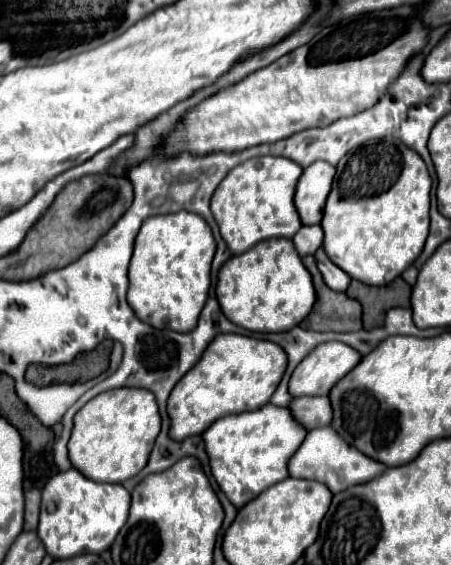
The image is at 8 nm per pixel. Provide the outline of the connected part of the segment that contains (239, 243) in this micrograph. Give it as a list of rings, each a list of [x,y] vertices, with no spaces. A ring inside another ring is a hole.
[[[258,156],[232,168],[216,188],[210,208],[232,254],[242,254],[268,238],[290,238],[302,226],[294,206],[294,192],[302,168],[290,158]]]

